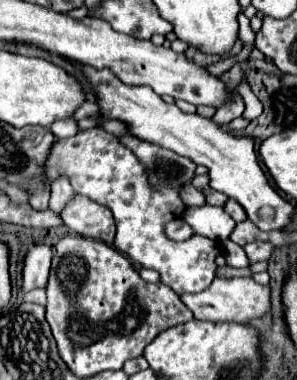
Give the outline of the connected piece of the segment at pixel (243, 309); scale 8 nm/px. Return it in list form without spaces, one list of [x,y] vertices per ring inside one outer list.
[[[214,278],[214,282],[198,294],[182,294],[182,302],[192,310],[196,320],[246,324],[270,312],[270,288],[256,284],[252,278]]]

